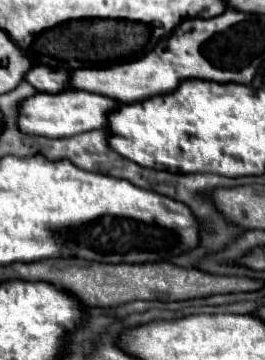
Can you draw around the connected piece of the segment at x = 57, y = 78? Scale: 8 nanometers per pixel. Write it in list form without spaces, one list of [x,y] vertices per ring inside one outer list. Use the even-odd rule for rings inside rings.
[[[33,67],[25,81],[29,81],[37,91],[45,91],[45,93],[59,93],[69,89],[69,81],[71,81],[71,73],[65,69],[51,69],[51,67]]]

